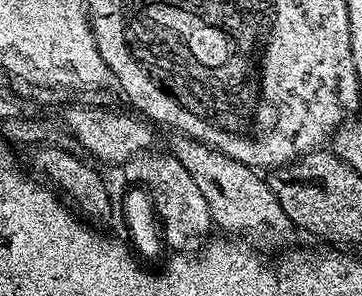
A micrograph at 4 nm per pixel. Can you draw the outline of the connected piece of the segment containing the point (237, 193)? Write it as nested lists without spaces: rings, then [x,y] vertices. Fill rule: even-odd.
[[[175,133],[170,137],[172,138],[170,154],[175,155],[177,161],[181,161],[185,169],[189,169],[189,177],[197,181],[197,189],[201,189],[209,205],[212,224],[218,230],[219,227],[223,230],[220,232],[231,237],[242,237],[244,240],[252,239],[256,243],[252,244],[259,249],[264,249],[263,247],[287,249],[292,246],[292,221],[281,209],[279,199],[267,184],[266,178],[256,168],[247,167],[215,147],[190,139],[188,135]]]

